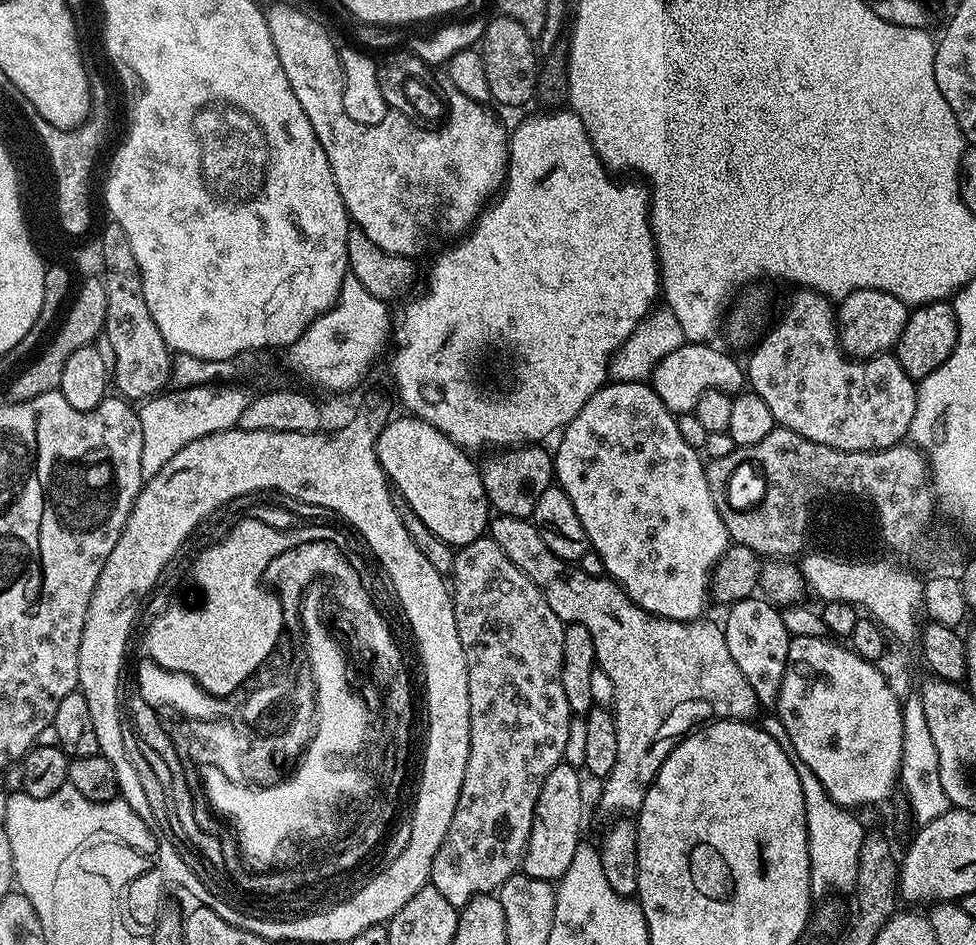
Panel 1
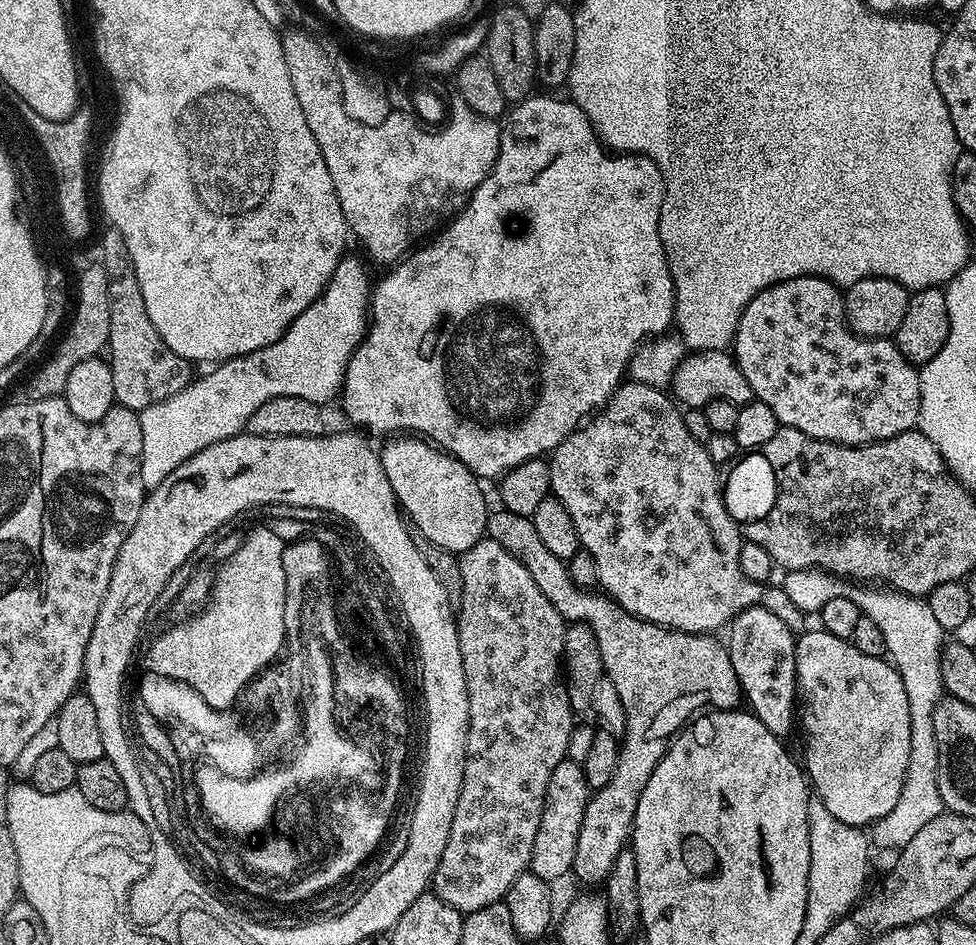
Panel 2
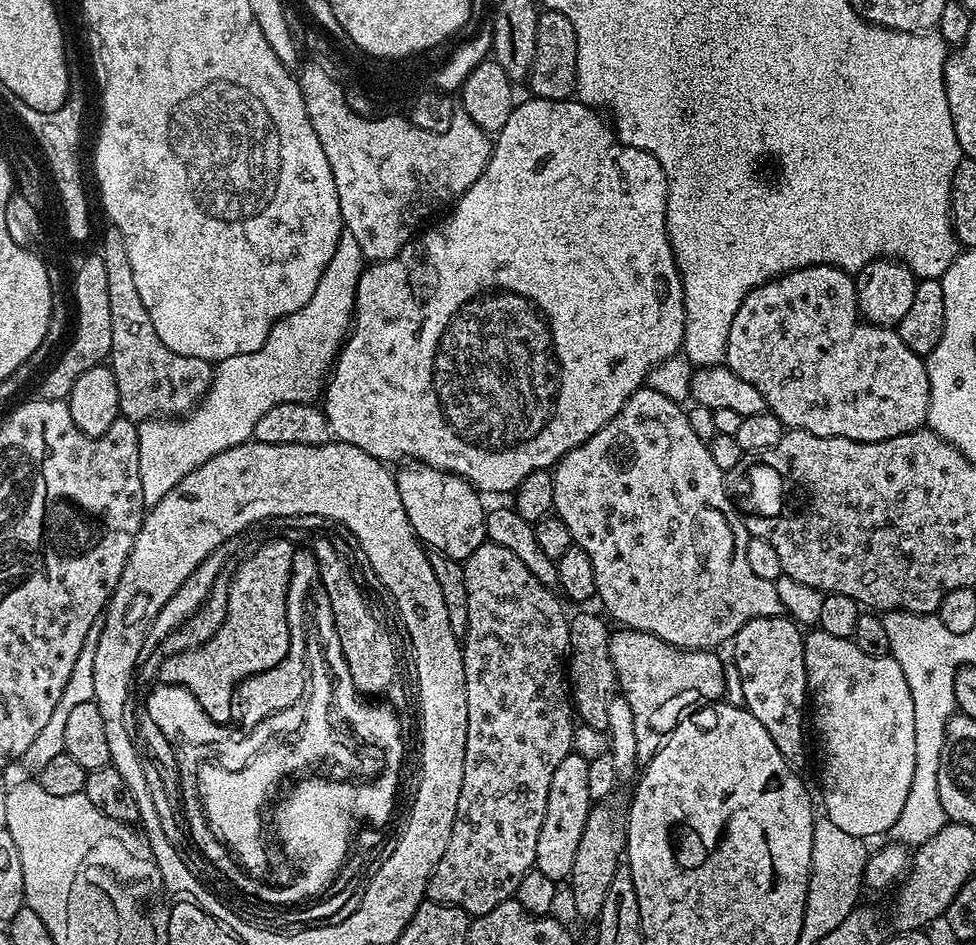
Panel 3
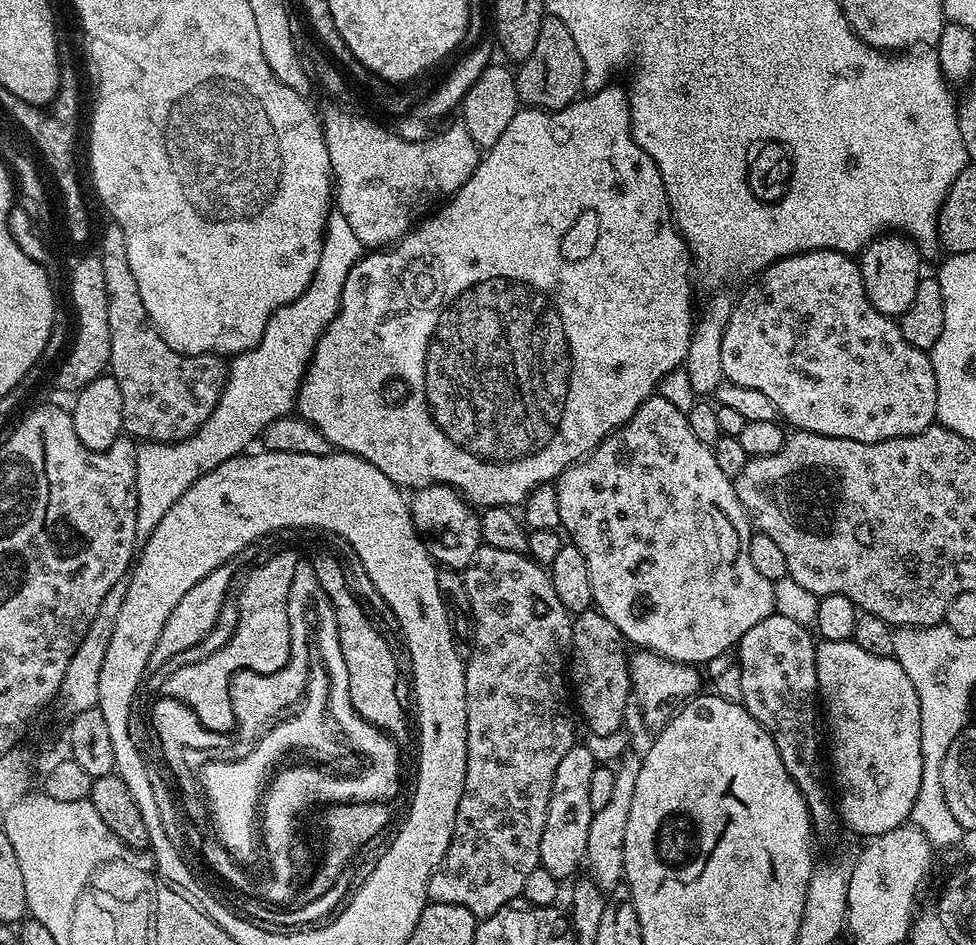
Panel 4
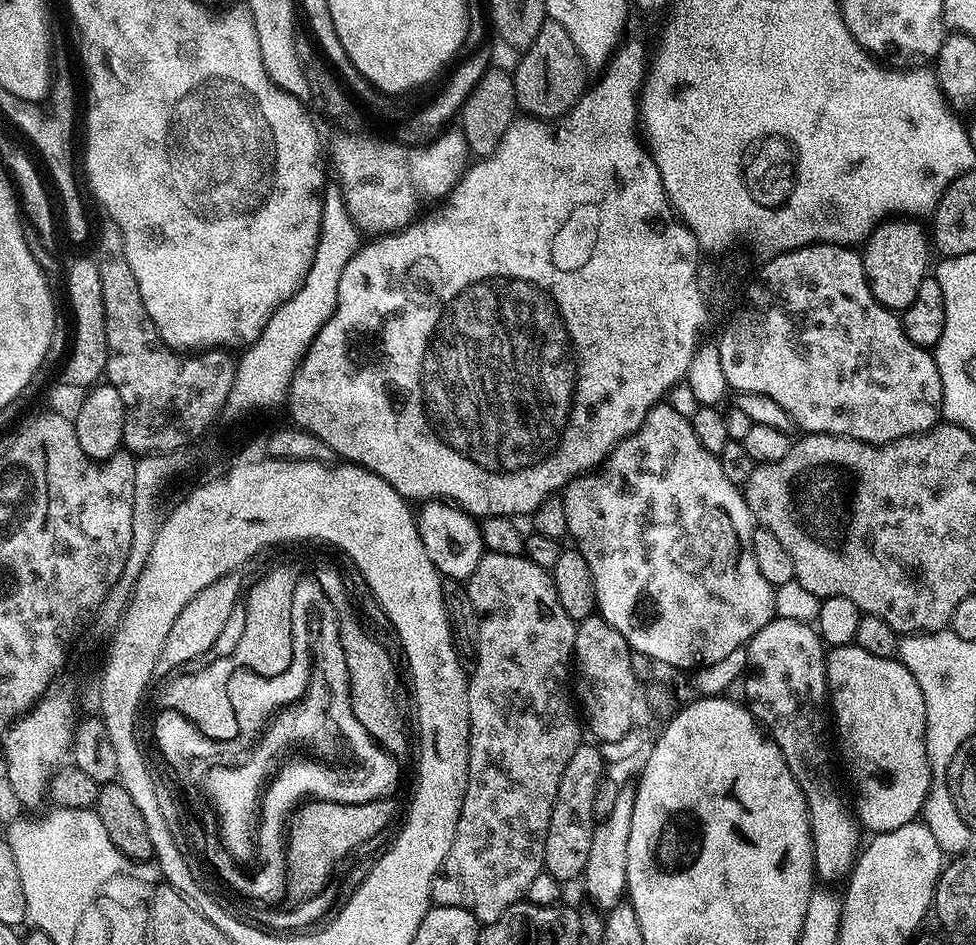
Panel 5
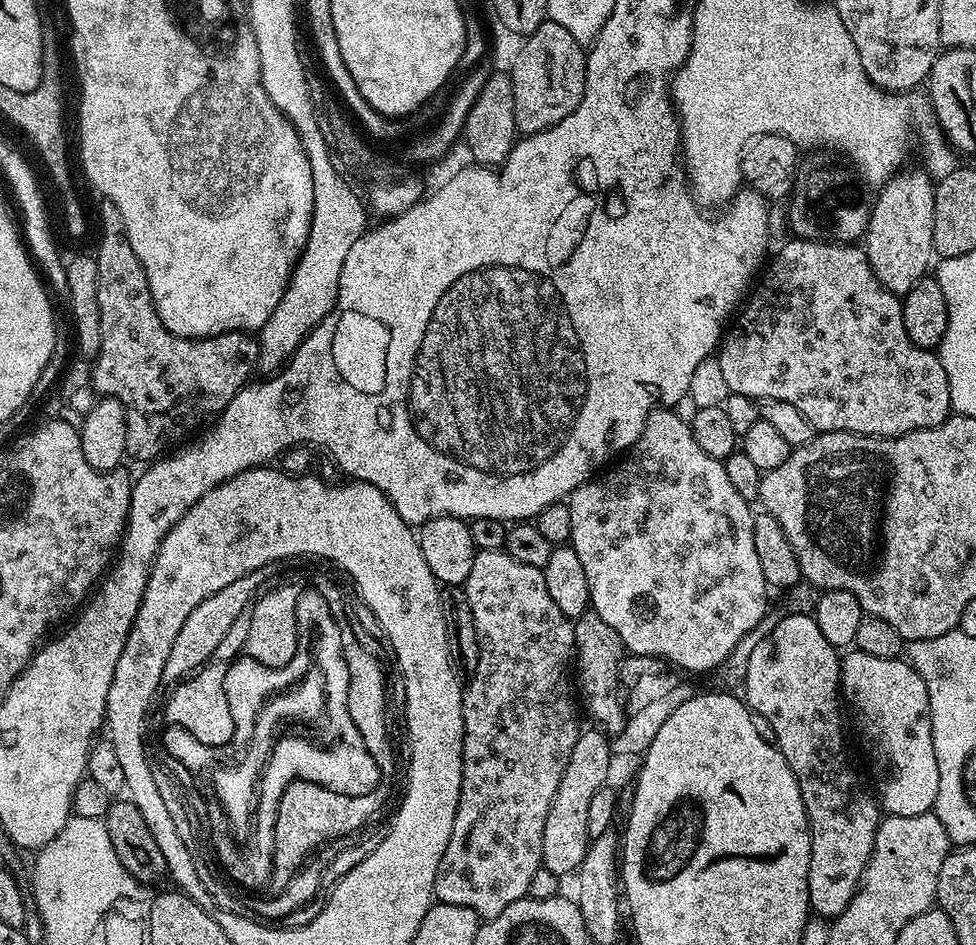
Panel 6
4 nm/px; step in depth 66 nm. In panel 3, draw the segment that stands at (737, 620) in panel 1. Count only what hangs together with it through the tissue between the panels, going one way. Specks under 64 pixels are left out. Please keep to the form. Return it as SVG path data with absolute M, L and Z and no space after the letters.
M787 615L754 618L738 630L738 634L731 641L732 660L736 663L736 676L740 679L740 692L744 695L743 707L748 709L762 726L774 738L774 746L782 750L782 758L793 766L800 766L804 760L804 708L809 707L808 679L806 678L806 658L804 657L805 633L801 625Z

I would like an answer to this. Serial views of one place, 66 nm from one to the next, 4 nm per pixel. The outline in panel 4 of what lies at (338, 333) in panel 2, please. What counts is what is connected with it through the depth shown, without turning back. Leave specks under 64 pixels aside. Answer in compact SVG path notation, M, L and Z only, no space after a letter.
M338 210L328 213L324 227L322 254L318 258L318 270L310 286L294 302L282 306L266 322L262 338L253 348L237 352L228 364L228 380L220 400L214 406L210 418L199 430L185 440L170 444L144 442L136 450L136 538L143 542L150 538L154 526L162 522L162 514L190 490L198 478L210 470L222 466L230 458L247 453L252 443L263 437L264 427L280 416L293 411L300 382L322 334L330 322L340 313L342 286L346 286L346 274L360 261L362 245L350 222Z

